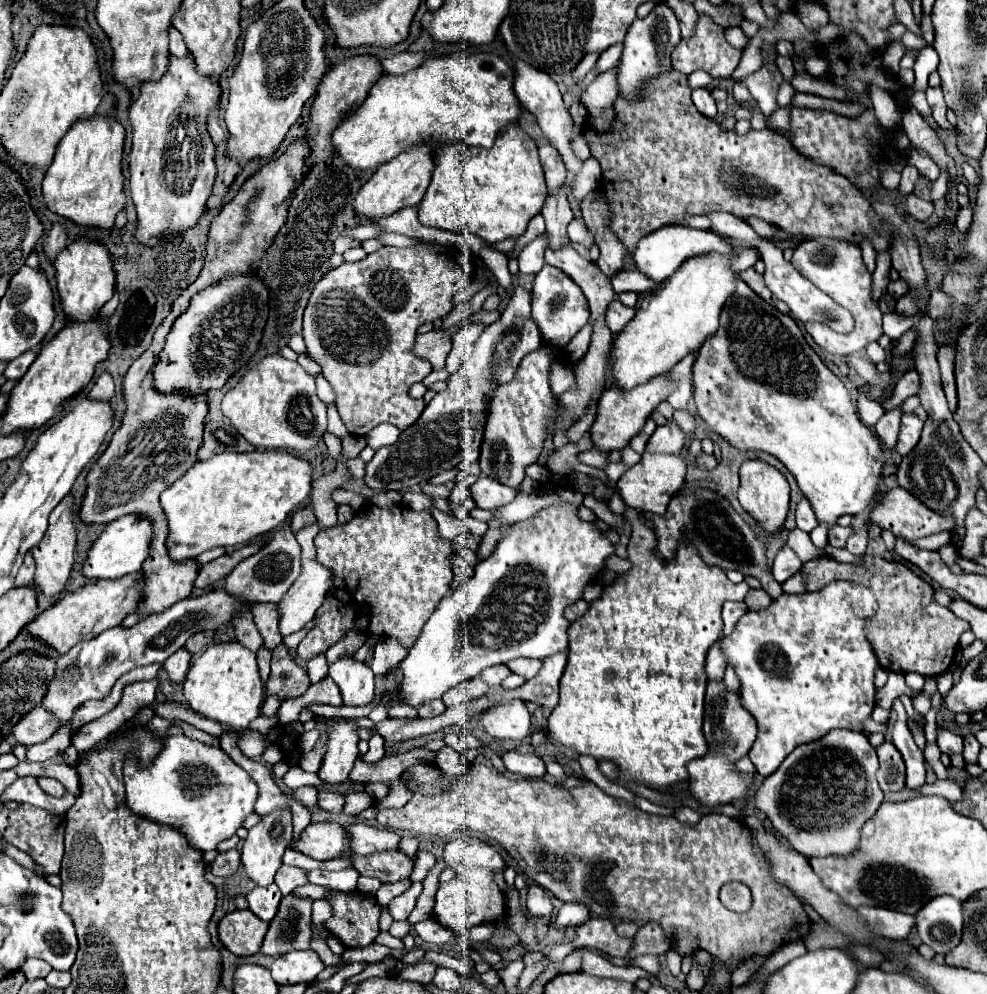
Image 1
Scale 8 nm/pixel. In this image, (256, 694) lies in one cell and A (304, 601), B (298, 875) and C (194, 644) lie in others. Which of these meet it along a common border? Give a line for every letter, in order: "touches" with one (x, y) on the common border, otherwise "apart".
A: apart
B: apart
C: touches (203, 649)

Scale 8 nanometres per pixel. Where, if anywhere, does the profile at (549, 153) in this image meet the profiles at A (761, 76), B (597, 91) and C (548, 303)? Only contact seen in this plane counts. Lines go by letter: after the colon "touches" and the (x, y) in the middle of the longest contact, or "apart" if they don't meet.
A: apart
B: apart
C: apart

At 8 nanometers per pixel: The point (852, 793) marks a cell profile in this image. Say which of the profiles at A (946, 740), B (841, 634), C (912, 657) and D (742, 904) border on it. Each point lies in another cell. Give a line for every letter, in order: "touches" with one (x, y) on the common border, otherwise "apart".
A: apart
B: touches (813, 741)
C: apart
D: apart

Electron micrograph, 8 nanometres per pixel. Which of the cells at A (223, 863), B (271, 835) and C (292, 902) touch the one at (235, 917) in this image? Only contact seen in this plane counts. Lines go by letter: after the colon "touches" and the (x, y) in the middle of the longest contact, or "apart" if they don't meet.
A: apart
B: apart
C: touches (264, 937)

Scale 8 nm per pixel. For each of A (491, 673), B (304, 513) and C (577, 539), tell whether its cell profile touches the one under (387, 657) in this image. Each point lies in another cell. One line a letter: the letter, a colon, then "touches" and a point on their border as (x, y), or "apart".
A: apart
B: apart
C: touches (402, 660)

